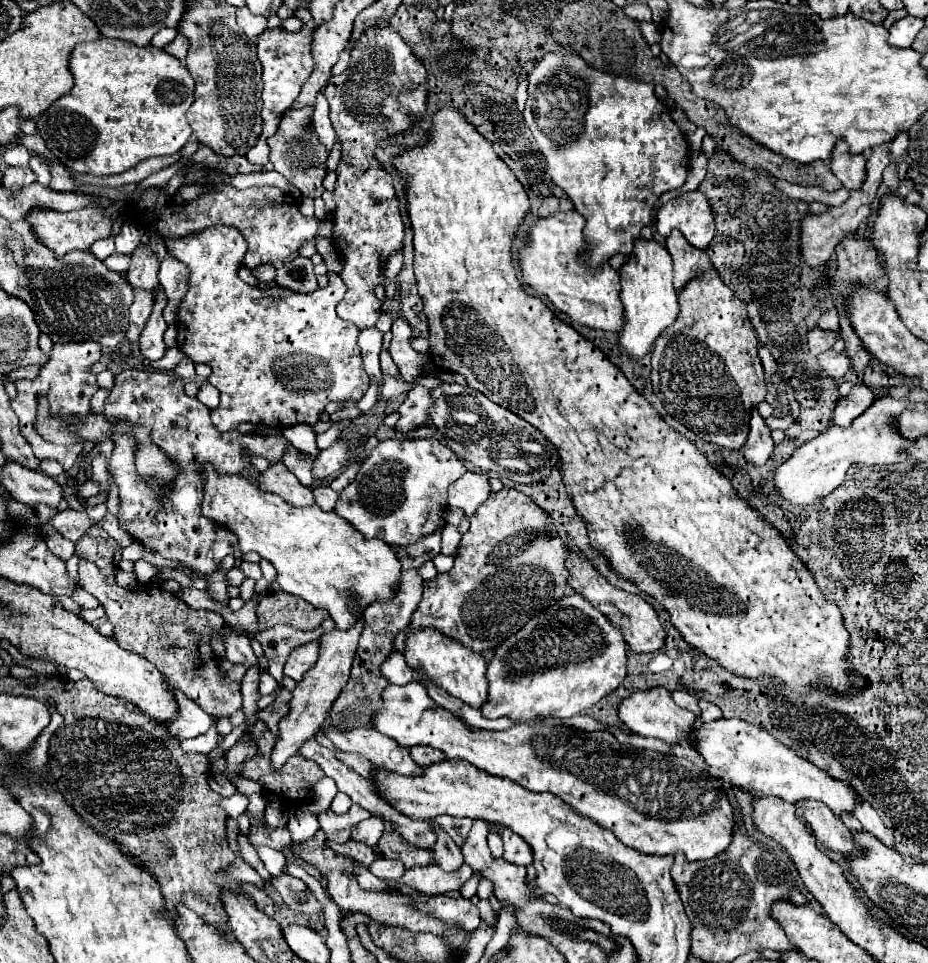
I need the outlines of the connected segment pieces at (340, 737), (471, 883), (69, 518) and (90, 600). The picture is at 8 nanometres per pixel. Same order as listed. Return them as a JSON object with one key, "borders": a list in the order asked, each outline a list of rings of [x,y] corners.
{"borders":[[[[326,725],[326,737],[342,751],[348,753],[360,753],[364,755],[372,765],[384,767],[388,771],[396,771],[402,775],[414,775],[422,773],[420,765],[416,765],[410,757],[410,751],[390,741],[390,737],[378,733],[370,727],[358,727],[358,729],[336,729],[334,725]]],[[[474,873],[462,887],[460,887],[460,893],[466,897],[466,899],[470,899],[472,895],[476,895],[476,889],[478,889],[478,883],[482,881],[484,877],[482,875],[478,875],[478,873]]],[[[66,509],[66,511],[58,511],[52,517],[50,525],[54,525],[66,539],[76,543],[94,523],[92,523],[92,519],[86,513],[78,513],[74,509]]],[[[76,589],[76,591],[72,593],[72,599],[74,599],[74,601],[78,601],[78,603],[80,603],[84,609],[92,609],[100,605],[98,599],[90,595],[90,593],[86,593],[84,589]]]]}

